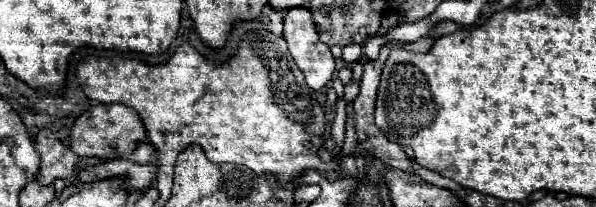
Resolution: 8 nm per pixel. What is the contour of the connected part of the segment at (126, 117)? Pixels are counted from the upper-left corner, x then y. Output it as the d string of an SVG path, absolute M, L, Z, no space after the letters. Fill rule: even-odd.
M97 104L81 114L71 126L71 150L79 156L95 156L101 160L119 158L135 148L137 142L145 140L145 126L137 112L125 104Z

